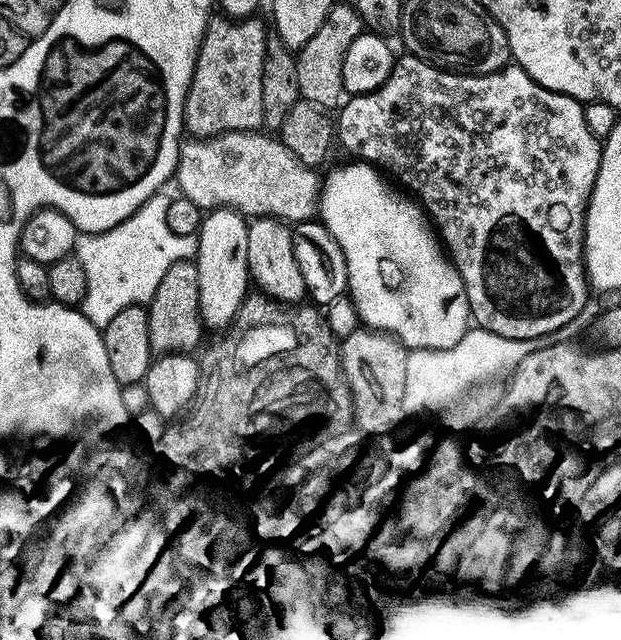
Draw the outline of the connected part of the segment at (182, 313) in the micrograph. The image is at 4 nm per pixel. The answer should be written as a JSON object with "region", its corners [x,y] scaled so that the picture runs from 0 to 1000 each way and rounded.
{"region":[[[312,408],[279,413],[279,419],[272,419],[266,431],[259,431],[259,444],[253,444],[253,456],[246,456],[235,481],[245,555],[314,550],[314,545],[322,545],[320,533],[325,531],[327,522],[330,523],[330,511],[324,494],[324,456]]]}

